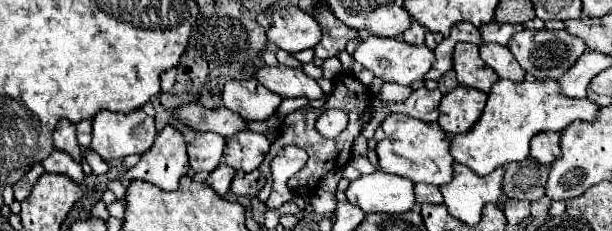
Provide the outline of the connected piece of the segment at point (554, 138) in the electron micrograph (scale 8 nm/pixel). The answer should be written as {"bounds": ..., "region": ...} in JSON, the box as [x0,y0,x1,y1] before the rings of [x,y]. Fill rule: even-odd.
{"bounds":[531,134,561,164],"region":[[[535,134],[531,138],[531,156],[541,164],[551,164],[559,158],[559,136],[561,134]]]}

